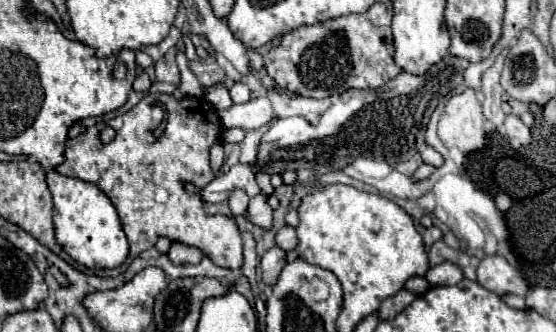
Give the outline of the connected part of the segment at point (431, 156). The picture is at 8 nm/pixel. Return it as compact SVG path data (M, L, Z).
M426 147L426 149L422 151L422 161L424 161L426 165L440 167L440 165L442 165L442 155L440 155L438 151L434 151L432 147Z

